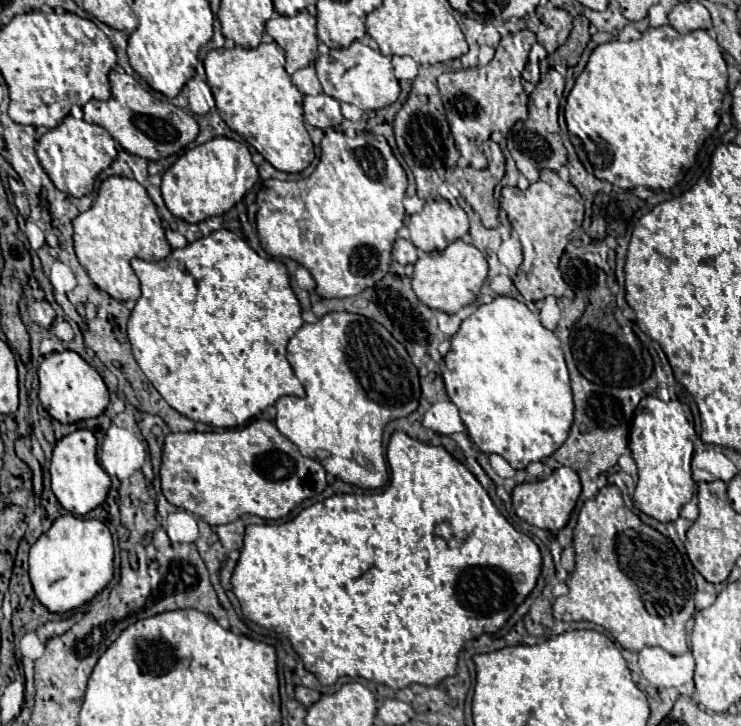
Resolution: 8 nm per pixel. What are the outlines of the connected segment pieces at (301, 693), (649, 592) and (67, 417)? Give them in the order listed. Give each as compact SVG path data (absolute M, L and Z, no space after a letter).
M298 686L296 688L296 700L302 704L302 706L312 706L316 700L320 700L320 692L316 692L316 690L310 690L310 688L306 688L306 686Z
M608 484L594 498L584 502L578 516L578 524L574 528L574 552L576 568L566 582L570 592L566 596L556 598L552 606L556 618L564 622L594 622L602 626L606 632L610 632L626 650L640 652L644 646L660 646L672 654L688 652L686 622L696 612L694 576L688 574L682 554L678 552L674 542L658 530L644 524L630 508L626 508L618 486Z
M72 350L48 354L38 368L38 378L40 378L38 396L44 410L62 424L100 416L108 406L108 388L102 376Z

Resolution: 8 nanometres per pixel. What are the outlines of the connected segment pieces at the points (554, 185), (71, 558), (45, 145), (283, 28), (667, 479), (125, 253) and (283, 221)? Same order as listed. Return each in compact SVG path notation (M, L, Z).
M544 170L540 172L540 180L530 184L526 190L502 188L500 206L506 210L512 228L520 234L520 242L524 248L524 262L513 278L520 294L526 301L539 301L546 296L572 298L574 292L568 288L558 270L558 260L570 240L572 230L576 230L576 226L584 218L584 204L576 188L568 182L562 182L556 172Z
M62 514L30 548L30 580L38 600L52 612L74 610L92 600L114 574L114 544L104 522Z
M66 116L60 126L48 130L36 144L36 156L50 180L60 192L76 198L92 192L96 176L116 160L116 154L116 142L102 126L76 120L74 116Z
M306 10L296 14L294 18L274 16L266 24L266 32L284 48L288 74L310 66L318 58L316 18Z
M646 396L636 408L636 418L630 429L629 448L640 476L634 492L634 506L658 522L674 522L696 490L690 472L694 452L694 442L690 438L694 436L694 426L688 416L692 416L690 408L678 400L662 402L656 396Z
M112 176L100 184L100 192L90 210L74 218L74 248L82 268L88 272L90 280L108 292L116 300L138 300L140 280L136 278L130 260L164 260L172 248L164 236L162 220L156 212L144 186L136 180Z
M326 128L322 138L322 154L316 170L298 182L282 182L270 178L258 190L256 226L262 248L272 258L292 258L300 262L316 280L316 292L322 298L348 298L380 282L390 266L392 244L404 226L404 194L408 178L384 136L370 132L350 140L334 128Z

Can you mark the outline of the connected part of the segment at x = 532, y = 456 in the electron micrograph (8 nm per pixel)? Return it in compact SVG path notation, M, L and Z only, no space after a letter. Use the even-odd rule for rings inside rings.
M496 296L490 304L482 304L450 338L450 352L444 362L454 382L454 392L448 392L448 396L458 406L470 440L482 452L498 454L512 468L524 470L530 462L546 460L566 442L574 422L574 400L560 340L542 326L526 304L508 296Z

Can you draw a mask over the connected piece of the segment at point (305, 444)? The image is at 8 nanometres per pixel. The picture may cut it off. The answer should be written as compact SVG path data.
M330 312L330 314L322 316L314 324L304 324L294 334L294 338L290 338L290 342L288 342L288 360L290 360L290 364L294 368L294 374L298 376L298 380L302 382L302 386L306 388L306 398L288 398L286 396L286 398L280 398L276 402L276 410L278 410L278 414L276 414L276 426L278 426L278 430L288 440L292 440L304 456L320 460L320 464L324 464L326 472L334 474L342 482L348 482L348 484L354 484L354 486L360 486L360 488L382 488L382 486L386 486L386 482L388 482L388 468L386 468L386 460L384 460L384 450L380 446L382 430L384 430L384 426L388 422L412 414L418 408L418 402L420 402L420 396L422 396L422 392L420 392L420 380L418 380L418 370L412 364L406 348L382 324L378 324L378 322L374 322L374 320L366 318L366 316L350 314L350 312Z

